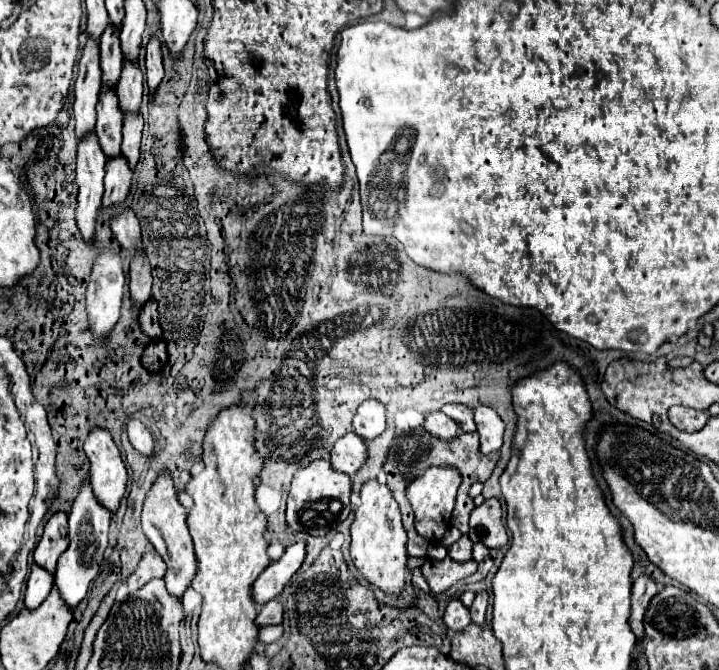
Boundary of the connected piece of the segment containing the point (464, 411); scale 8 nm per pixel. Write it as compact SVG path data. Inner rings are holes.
M445 405L441 409L445 415L449 415L453 421L457 421L457 425L461 425L463 431L475 431L475 425L473 425L473 411L467 407L467 405Z

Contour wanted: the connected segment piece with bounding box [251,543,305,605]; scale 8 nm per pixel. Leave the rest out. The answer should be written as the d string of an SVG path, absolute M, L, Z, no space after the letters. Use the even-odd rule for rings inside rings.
M305 543L289 545L281 559L273 561L253 583L251 597L257 605L263 605L271 599L277 599L285 583L291 579L291 575L301 567L305 559Z

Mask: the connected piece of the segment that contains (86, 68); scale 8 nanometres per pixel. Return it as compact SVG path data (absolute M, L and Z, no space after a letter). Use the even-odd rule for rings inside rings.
M89 37L79 59L79 75L75 81L75 133L81 139L87 131L95 127L95 105L101 89L101 65L99 65L99 41Z

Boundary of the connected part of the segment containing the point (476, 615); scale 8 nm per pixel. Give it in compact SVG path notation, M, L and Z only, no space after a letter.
M479 591L475 593L475 601L471 605L471 621L477 623L477 625L483 625L485 623L485 611L487 611L487 591Z

